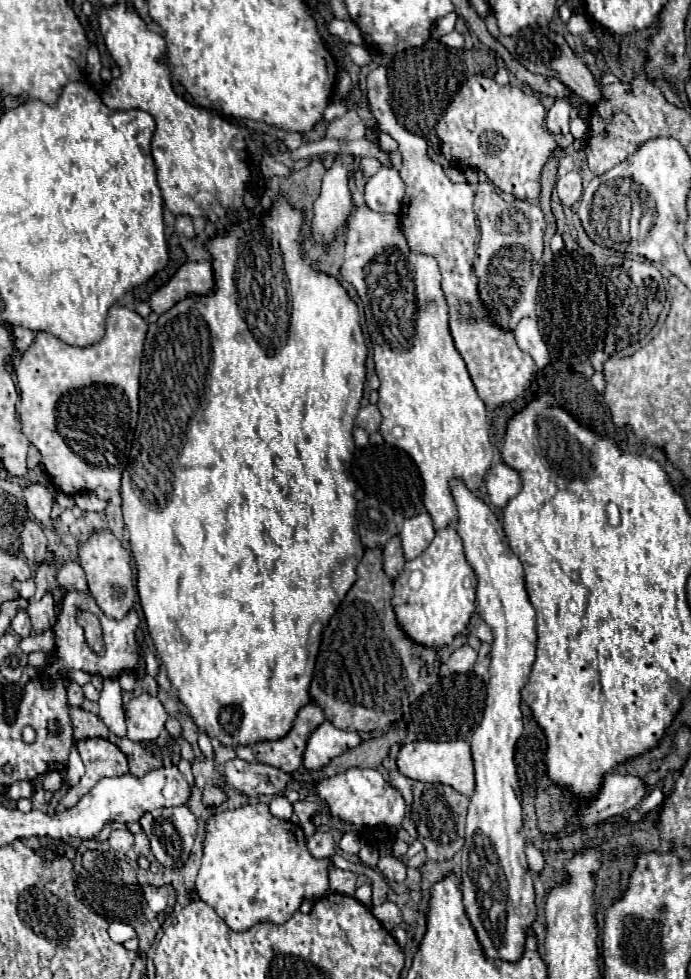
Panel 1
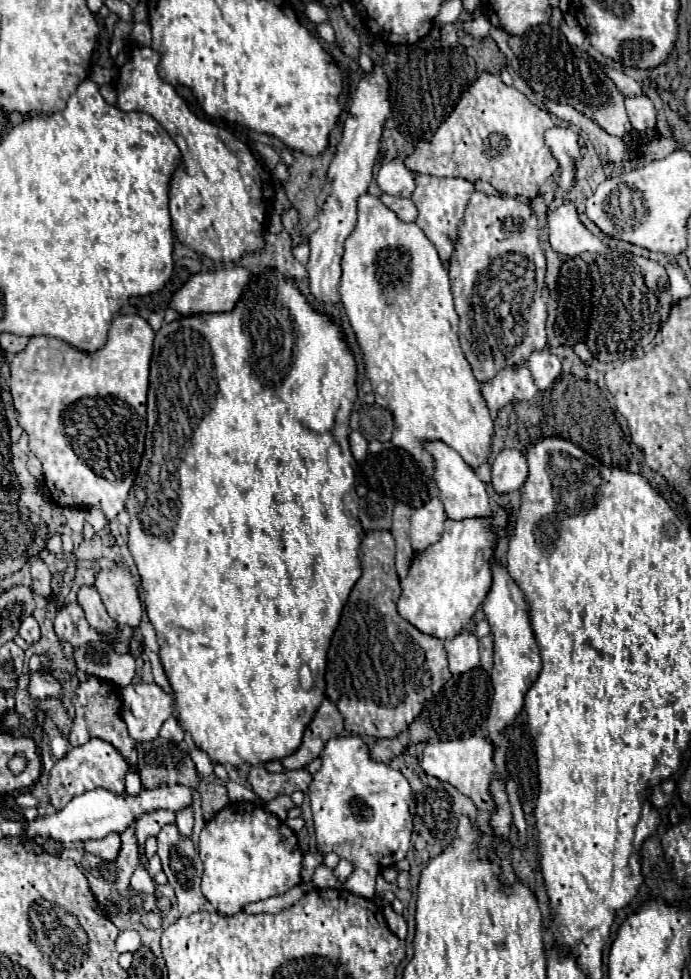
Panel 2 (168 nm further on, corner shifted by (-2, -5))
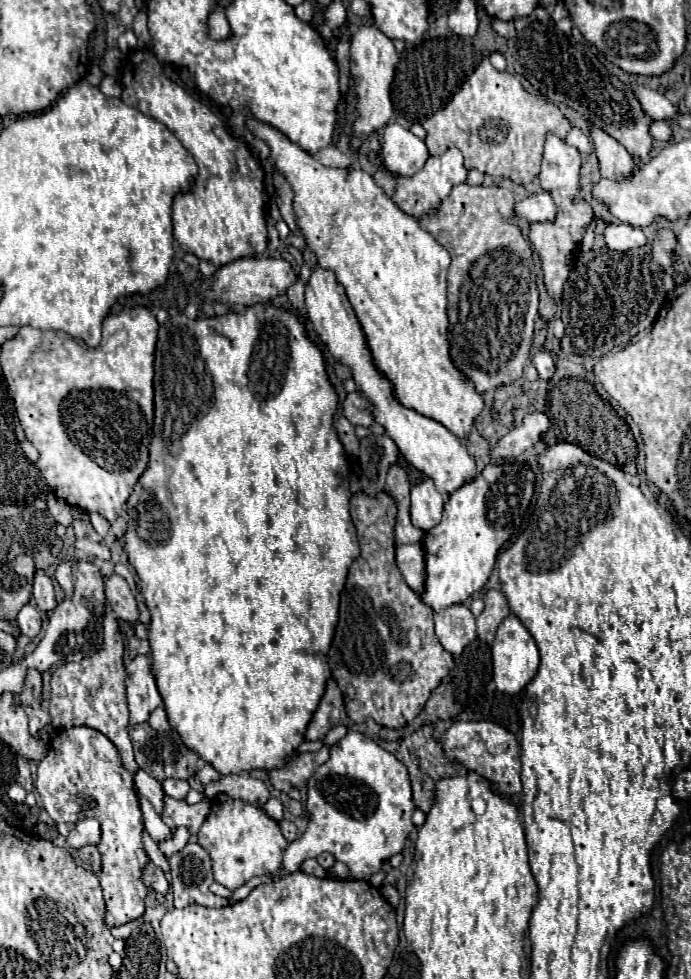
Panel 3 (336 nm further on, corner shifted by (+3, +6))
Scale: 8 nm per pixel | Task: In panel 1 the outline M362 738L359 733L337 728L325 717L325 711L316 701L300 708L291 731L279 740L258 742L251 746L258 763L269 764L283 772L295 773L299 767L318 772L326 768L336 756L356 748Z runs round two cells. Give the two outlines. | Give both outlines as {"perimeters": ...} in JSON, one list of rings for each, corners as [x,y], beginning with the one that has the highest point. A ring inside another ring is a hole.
{"perimeters":[[[[316,701],[300,708],[291,731],[279,740],[258,742],[251,746],[258,763],[269,764],[283,772],[295,773],[302,767],[307,742],[316,728],[328,721]]],[[[325,721],[311,733],[302,767],[319,773],[336,756],[341,756],[348,749],[356,748],[361,742],[359,733],[337,728],[333,723]]]]}

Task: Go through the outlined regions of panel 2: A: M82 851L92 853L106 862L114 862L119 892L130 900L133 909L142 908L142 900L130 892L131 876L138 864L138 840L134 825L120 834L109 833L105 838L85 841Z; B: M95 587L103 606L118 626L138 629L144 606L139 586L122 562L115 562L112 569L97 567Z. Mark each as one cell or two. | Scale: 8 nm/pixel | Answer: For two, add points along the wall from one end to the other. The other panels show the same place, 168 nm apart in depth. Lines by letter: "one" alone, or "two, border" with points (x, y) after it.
A: two, border (120, 834), (120, 850), (117, 853), (115, 862)
B: one

